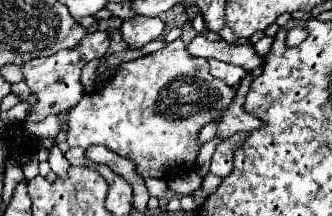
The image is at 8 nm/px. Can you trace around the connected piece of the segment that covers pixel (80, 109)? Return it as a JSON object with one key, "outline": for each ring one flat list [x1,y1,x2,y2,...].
{"outline":[[181,39,165,45,163,49,143,55,135,61,121,63,119,73,109,81,103,91,85,93,81,101,69,111,69,125,67,125,67,143,71,147,89,147,89,145,105,145,117,155,131,159,135,169,141,177,159,177,165,179,171,173,189,169,195,165,199,147,197,147,197,133,199,129,211,121,219,119,221,111,231,103,235,91,215,79,209,73,209,63,199,57,191,57,185,51]]}

